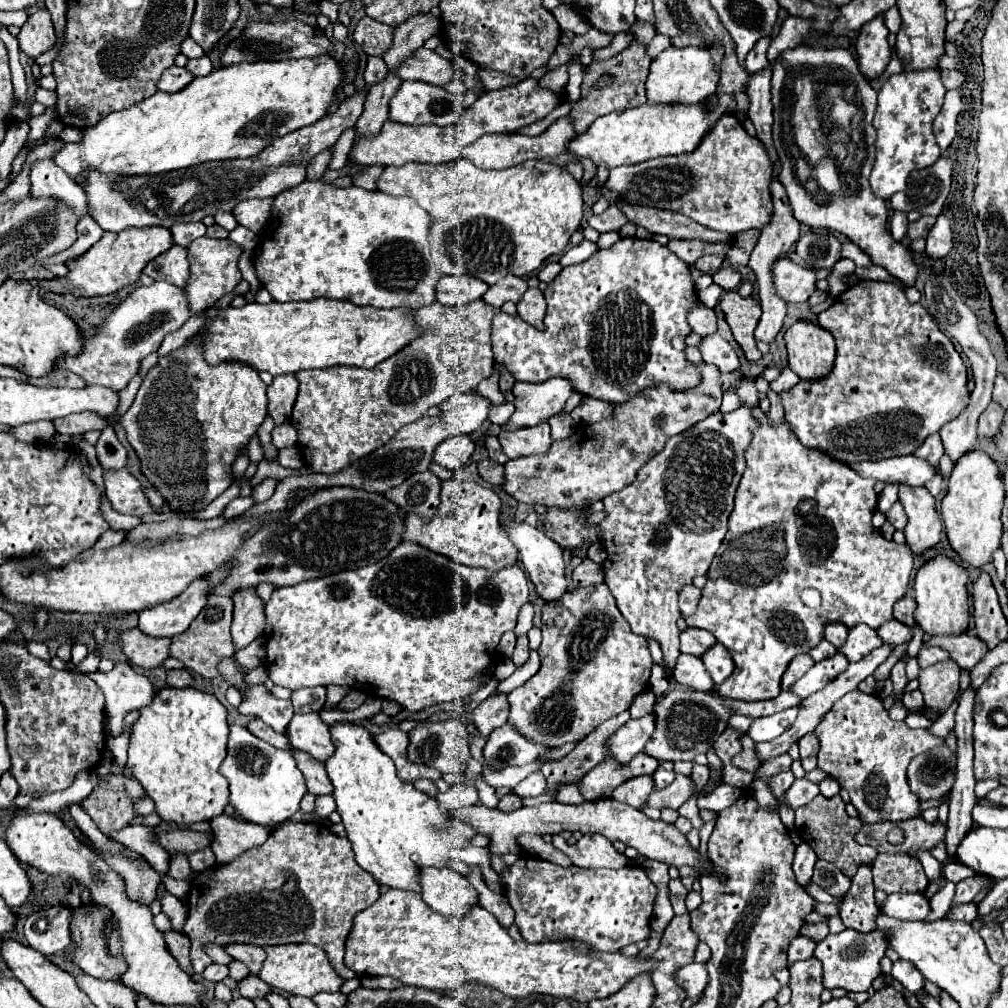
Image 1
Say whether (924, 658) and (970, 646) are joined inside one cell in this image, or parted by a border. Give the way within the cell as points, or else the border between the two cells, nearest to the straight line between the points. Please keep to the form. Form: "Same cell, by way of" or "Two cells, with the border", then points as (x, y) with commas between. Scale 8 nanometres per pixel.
Two cells, with the border (921, 648), (929, 648), (929, 646), (938, 646), (939, 648), (946, 650), (949, 653), (950, 658)

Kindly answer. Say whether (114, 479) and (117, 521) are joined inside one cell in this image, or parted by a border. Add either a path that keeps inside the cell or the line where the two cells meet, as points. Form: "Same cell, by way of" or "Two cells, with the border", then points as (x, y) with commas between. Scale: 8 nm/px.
Two cells, with the border (106, 493), (115, 512), (131, 515), (132, 517), (140, 517)

